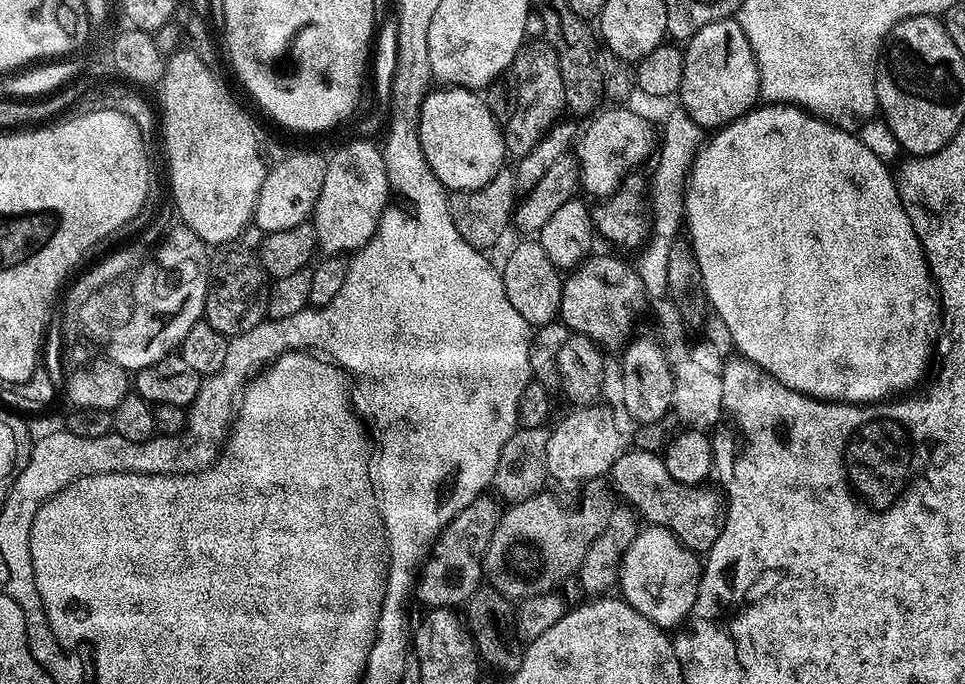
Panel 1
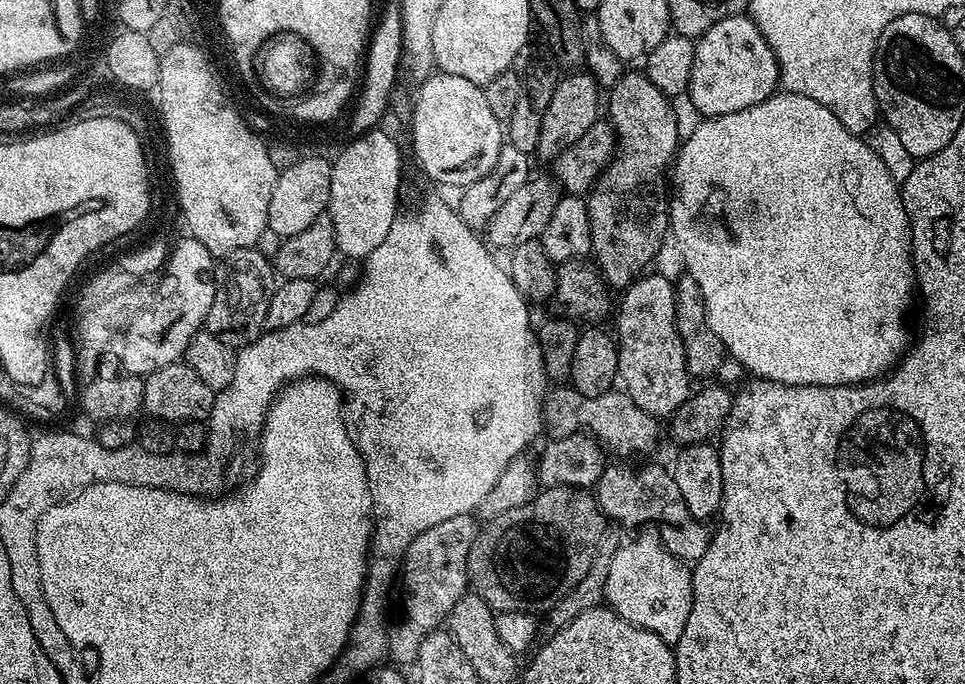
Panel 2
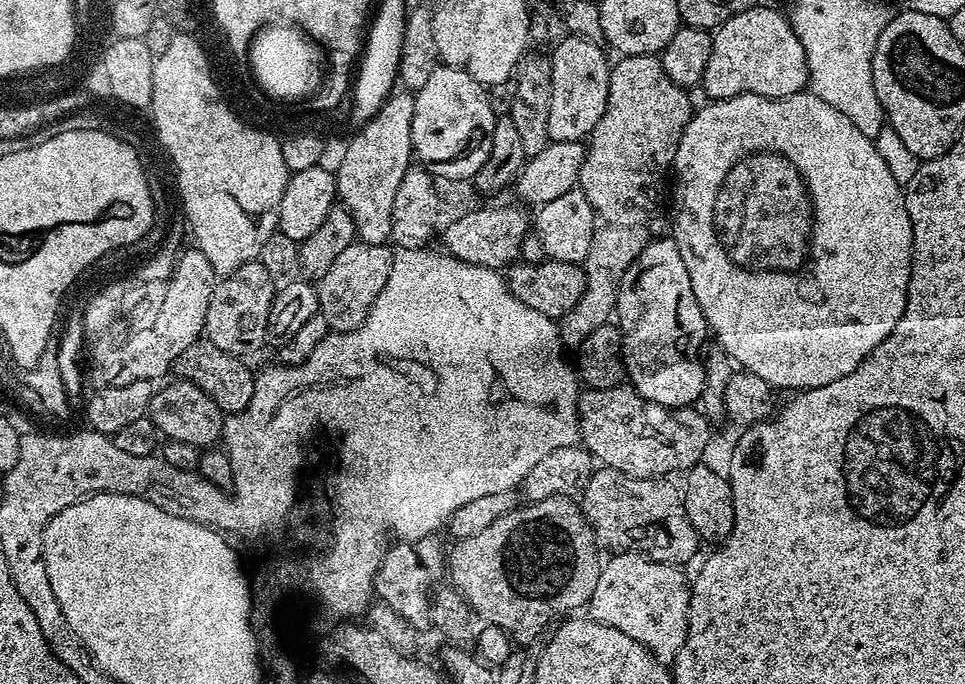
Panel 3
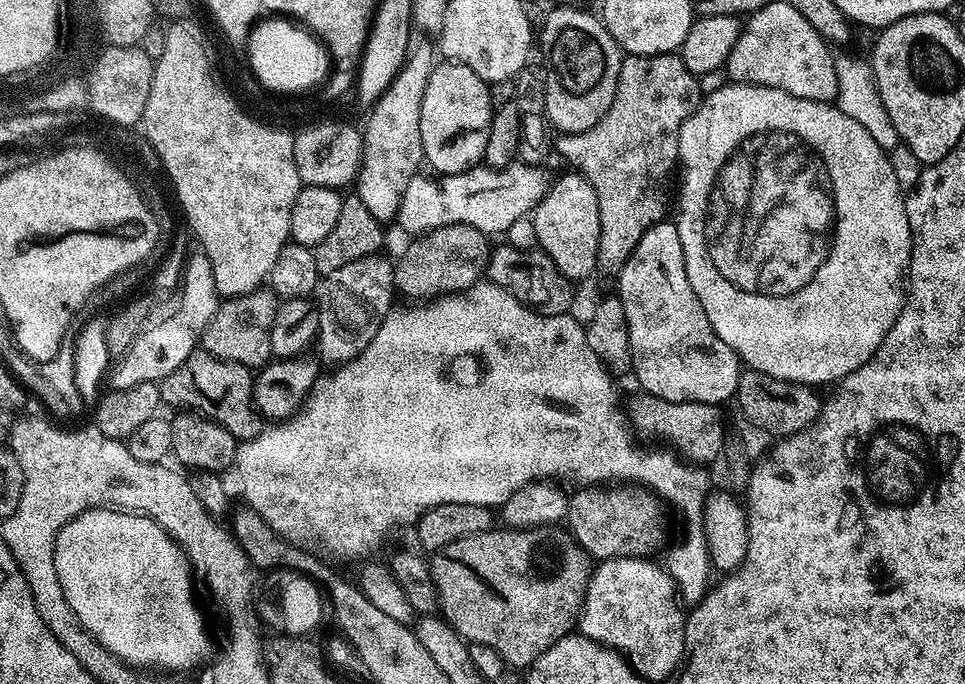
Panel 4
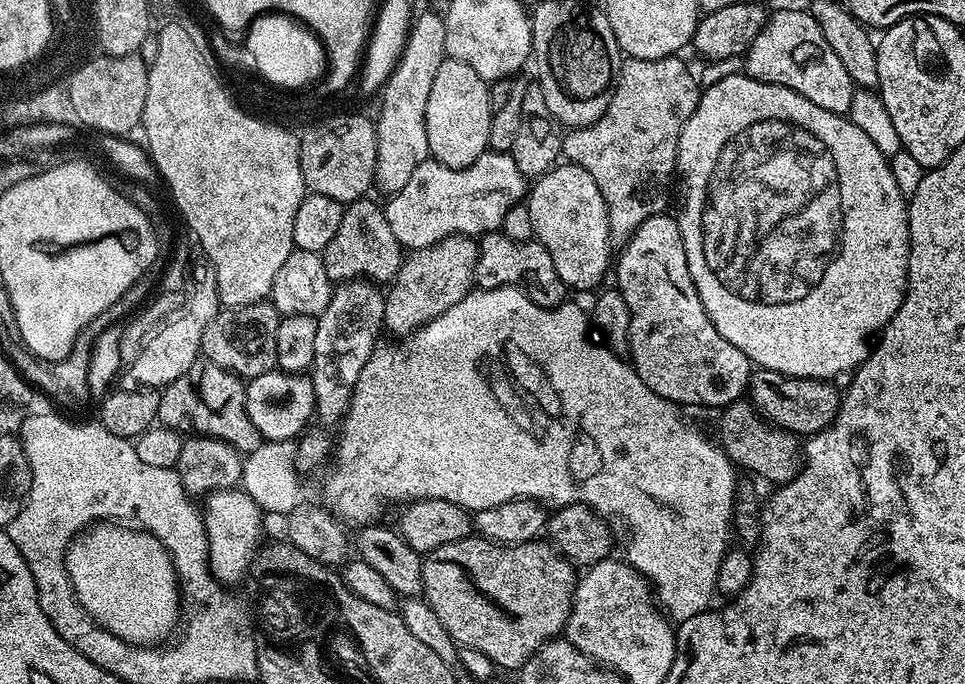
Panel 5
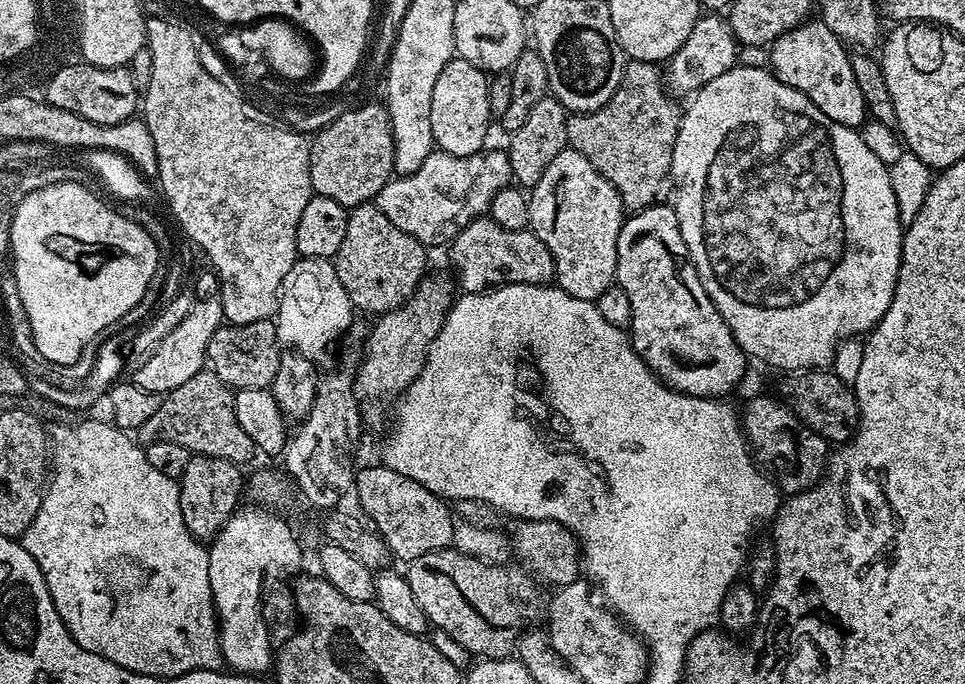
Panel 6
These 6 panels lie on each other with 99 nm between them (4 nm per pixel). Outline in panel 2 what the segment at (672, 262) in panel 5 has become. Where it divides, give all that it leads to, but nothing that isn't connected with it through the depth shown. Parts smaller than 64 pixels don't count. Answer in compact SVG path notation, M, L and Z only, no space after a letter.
M641 275L623 289L618 300L614 336L618 341L619 383L642 410L657 418L671 418L689 398L690 375L683 340L676 325L676 289L664 276Z

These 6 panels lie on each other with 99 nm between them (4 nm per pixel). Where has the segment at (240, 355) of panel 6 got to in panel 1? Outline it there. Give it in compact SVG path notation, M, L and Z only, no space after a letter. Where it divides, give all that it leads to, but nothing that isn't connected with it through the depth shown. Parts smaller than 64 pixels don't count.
M224 246L208 266L208 293L203 319L223 336L233 337L254 330L268 316L269 281L259 259L243 246Z

